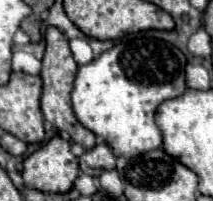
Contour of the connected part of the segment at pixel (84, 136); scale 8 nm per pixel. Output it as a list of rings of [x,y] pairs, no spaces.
[[[49,26],[45,32],[45,56],[41,60],[43,68],[41,68],[41,78],[43,78],[43,94],[41,94],[41,112],[43,118],[51,124],[55,124],[61,132],[69,134],[69,138],[77,144],[81,144],[85,150],[91,150],[95,146],[95,134],[91,130],[87,130],[85,126],[81,126],[81,122],[75,118],[73,110],[71,110],[71,88],[73,88],[73,80],[77,74],[77,64],[73,60],[73,54],[69,50],[69,42],[65,40],[65,36],[61,34],[61,30],[57,30],[55,26]]]

